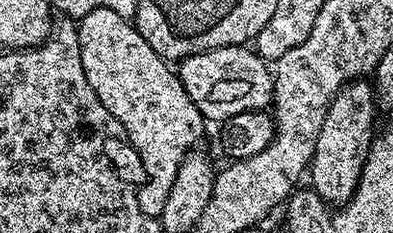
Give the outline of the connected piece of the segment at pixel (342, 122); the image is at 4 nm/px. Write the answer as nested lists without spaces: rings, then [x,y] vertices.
[[[367,79],[349,81],[332,99],[325,123],[321,123],[321,135],[317,135],[317,147],[309,166],[310,188],[331,207],[342,207],[357,191],[361,171],[367,162],[371,142],[377,136],[375,129],[375,91]]]

